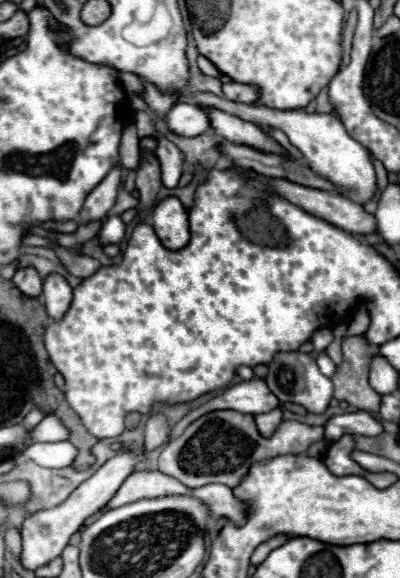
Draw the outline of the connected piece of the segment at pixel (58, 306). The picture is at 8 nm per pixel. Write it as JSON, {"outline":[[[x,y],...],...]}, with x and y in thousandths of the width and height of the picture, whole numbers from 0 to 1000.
{"outline":[[[125,472],[110,483],[105,521],[110,521],[110,531],[115,531],[120,545],[130,552],[150,552],[180,524],[180,497],[170,493],[170,486],[155,476]]]}

